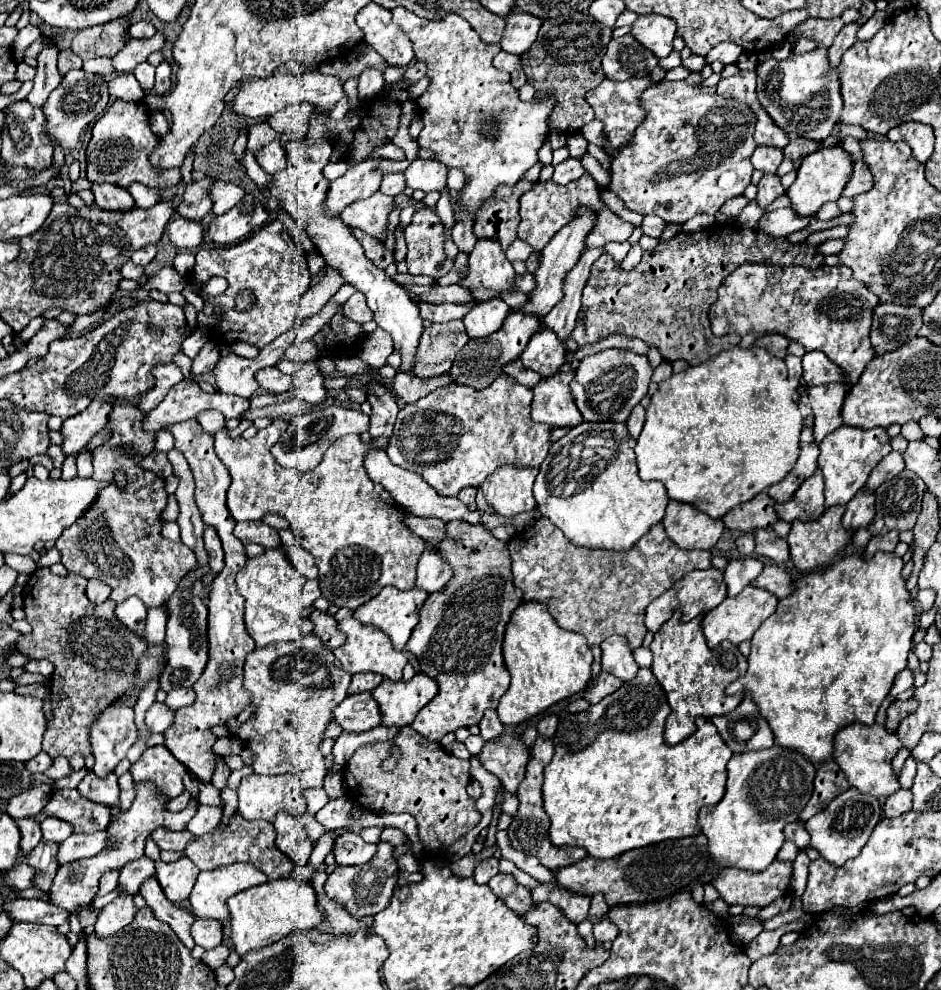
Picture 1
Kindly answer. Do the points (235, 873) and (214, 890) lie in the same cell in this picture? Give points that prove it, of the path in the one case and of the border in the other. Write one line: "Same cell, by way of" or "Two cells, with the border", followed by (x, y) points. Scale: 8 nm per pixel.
Same cell, by way of (224, 880)

